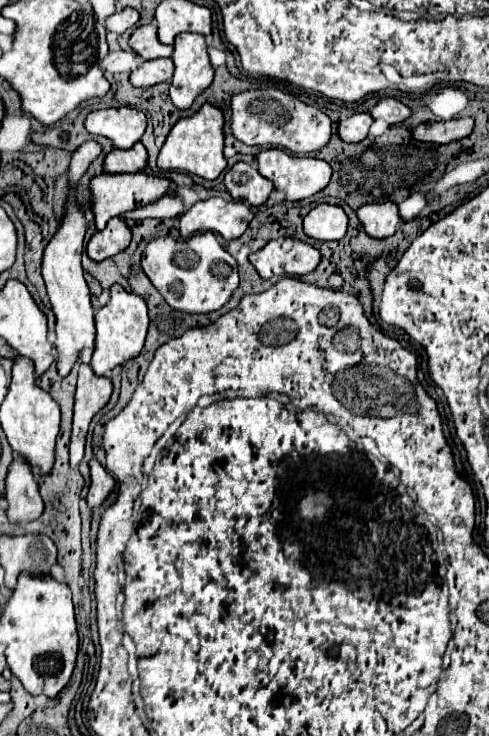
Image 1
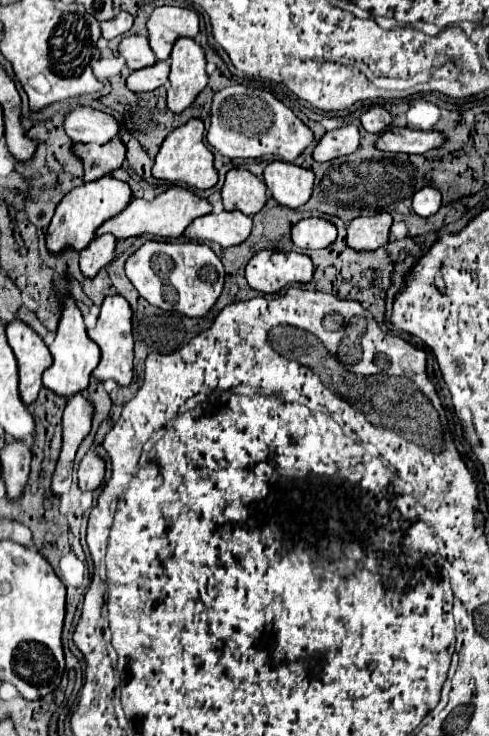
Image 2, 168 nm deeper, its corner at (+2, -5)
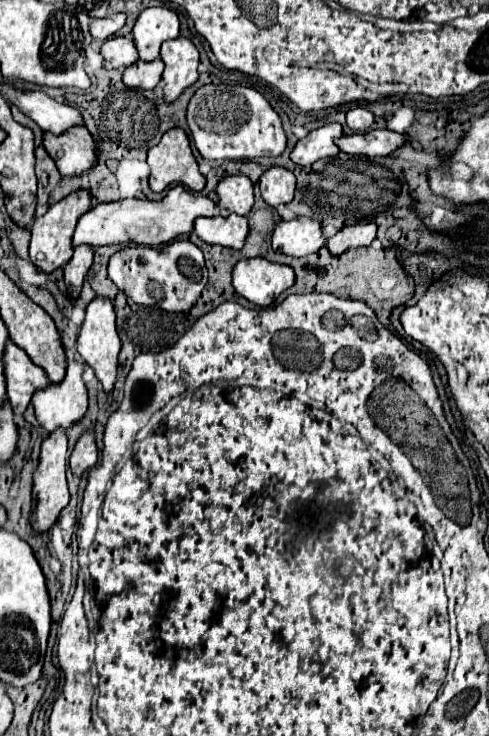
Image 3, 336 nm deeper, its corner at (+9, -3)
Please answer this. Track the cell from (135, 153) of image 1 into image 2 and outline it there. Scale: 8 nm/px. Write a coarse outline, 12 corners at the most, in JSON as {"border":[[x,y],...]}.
{"border":[[119,139],[105,145],[75,143],[83,181],[119,169],[125,147]]}

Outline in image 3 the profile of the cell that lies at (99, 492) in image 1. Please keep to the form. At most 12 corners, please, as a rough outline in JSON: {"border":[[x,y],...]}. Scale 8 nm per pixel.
{"border":[[84,433],[70,455],[70,469],[82,477],[98,461],[94,435]]}

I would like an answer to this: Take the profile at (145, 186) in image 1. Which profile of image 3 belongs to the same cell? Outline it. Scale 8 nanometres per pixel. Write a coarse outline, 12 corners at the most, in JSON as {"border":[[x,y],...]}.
{"border":[[78,189],[32,223],[30,259],[50,273],[72,253],[78,219],[94,207]]}

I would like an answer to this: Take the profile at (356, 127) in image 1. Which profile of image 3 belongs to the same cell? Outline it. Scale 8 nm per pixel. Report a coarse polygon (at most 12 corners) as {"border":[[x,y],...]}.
{"border":[[330,123],[300,139],[290,155],[312,165],[340,153],[342,125]]}

